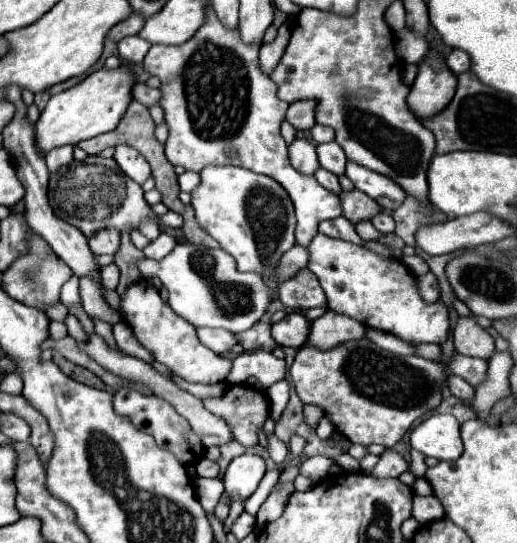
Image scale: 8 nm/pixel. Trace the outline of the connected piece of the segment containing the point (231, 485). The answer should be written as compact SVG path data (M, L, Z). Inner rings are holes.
M241 455L231 461L223 475L225 493L231 501L245 501L253 495L265 475L265 463L257 455Z

